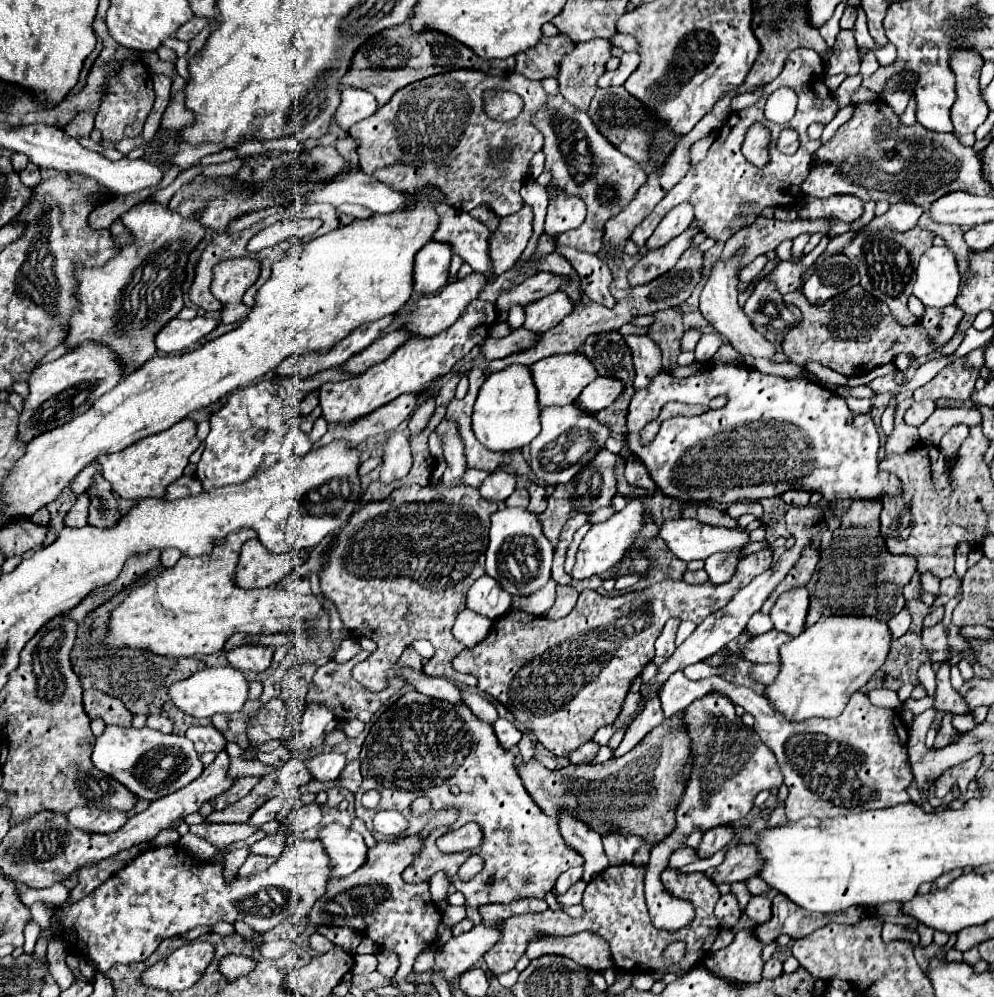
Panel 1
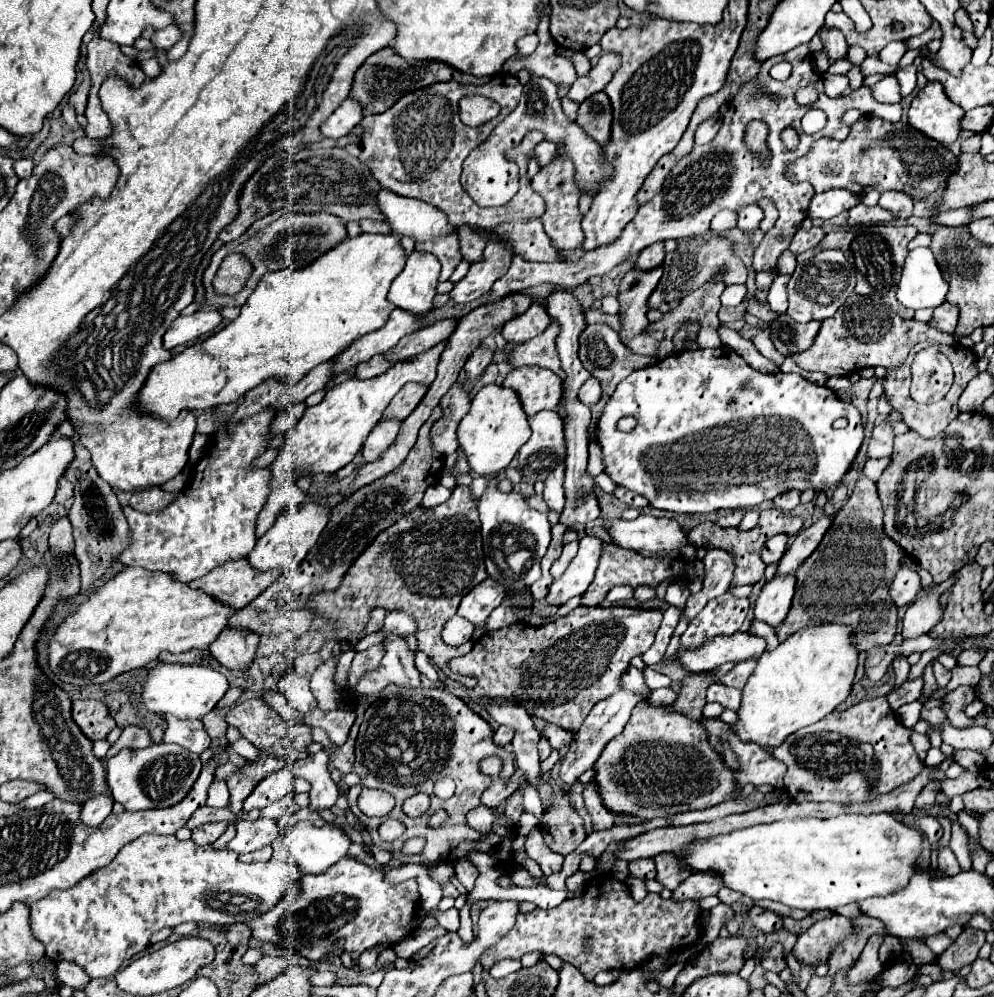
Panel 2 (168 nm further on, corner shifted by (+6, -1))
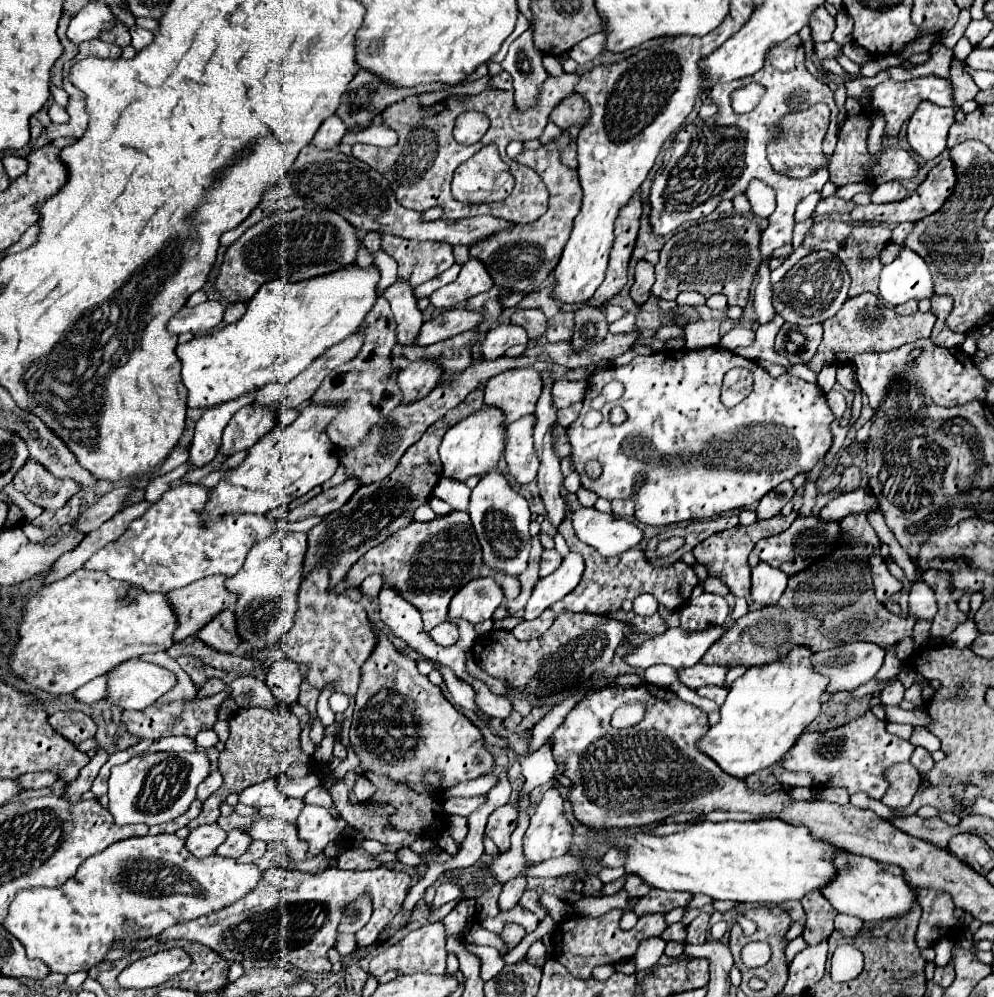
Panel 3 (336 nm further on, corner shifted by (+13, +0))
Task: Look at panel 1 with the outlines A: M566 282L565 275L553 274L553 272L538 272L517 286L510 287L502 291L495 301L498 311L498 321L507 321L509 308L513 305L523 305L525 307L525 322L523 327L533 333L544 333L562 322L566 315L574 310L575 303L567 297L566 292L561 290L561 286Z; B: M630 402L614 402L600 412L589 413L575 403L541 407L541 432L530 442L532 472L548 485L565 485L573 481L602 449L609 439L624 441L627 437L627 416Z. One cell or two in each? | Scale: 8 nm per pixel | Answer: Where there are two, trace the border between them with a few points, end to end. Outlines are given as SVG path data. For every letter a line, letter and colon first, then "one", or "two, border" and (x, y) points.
A: two, border (560, 290), (530, 301), (525, 307)
B: two, border (596, 414), (598, 418), (609, 425), (611, 438)

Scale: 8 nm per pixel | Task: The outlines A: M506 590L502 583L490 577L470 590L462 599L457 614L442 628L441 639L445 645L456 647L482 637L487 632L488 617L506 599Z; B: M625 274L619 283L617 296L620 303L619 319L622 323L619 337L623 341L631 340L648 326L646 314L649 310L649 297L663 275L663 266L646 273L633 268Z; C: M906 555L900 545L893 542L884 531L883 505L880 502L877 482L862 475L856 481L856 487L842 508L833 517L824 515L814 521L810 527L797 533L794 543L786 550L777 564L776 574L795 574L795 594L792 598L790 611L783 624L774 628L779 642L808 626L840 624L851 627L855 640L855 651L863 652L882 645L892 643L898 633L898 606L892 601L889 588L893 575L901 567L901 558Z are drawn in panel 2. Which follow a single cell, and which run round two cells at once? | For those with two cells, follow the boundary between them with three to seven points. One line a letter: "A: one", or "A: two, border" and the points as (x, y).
A: two, border (456, 614), (463, 616), (472, 625), (472, 640)
B: one
C: two, border (833, 517), (831, 525), (817, 547), (795, 569), (795, 573)

